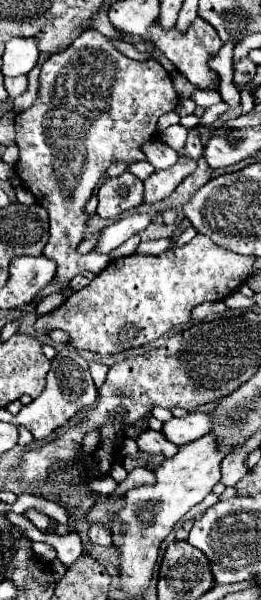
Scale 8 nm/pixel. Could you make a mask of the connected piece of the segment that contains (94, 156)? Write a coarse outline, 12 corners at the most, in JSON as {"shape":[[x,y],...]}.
{"shape":[[94,29],[42,65],[16,175],[50,213],[66,297],[112,163],[176,105],[158,61]]}

